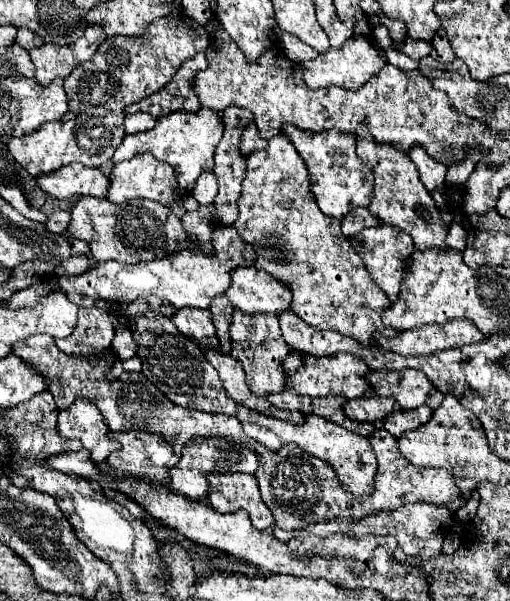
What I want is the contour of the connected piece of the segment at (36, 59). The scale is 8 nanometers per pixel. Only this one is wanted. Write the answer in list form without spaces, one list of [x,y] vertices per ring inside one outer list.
[[[88,26],[84,34],[68,46],[52,46],[44,44],[40,48],[30,50],[30,58],[36,66],[36,82],[40,86],[50,84],[54,78],[66,78],[74,66],[88,62],[96,48],[104,42],[106,34],[98,26]]]

